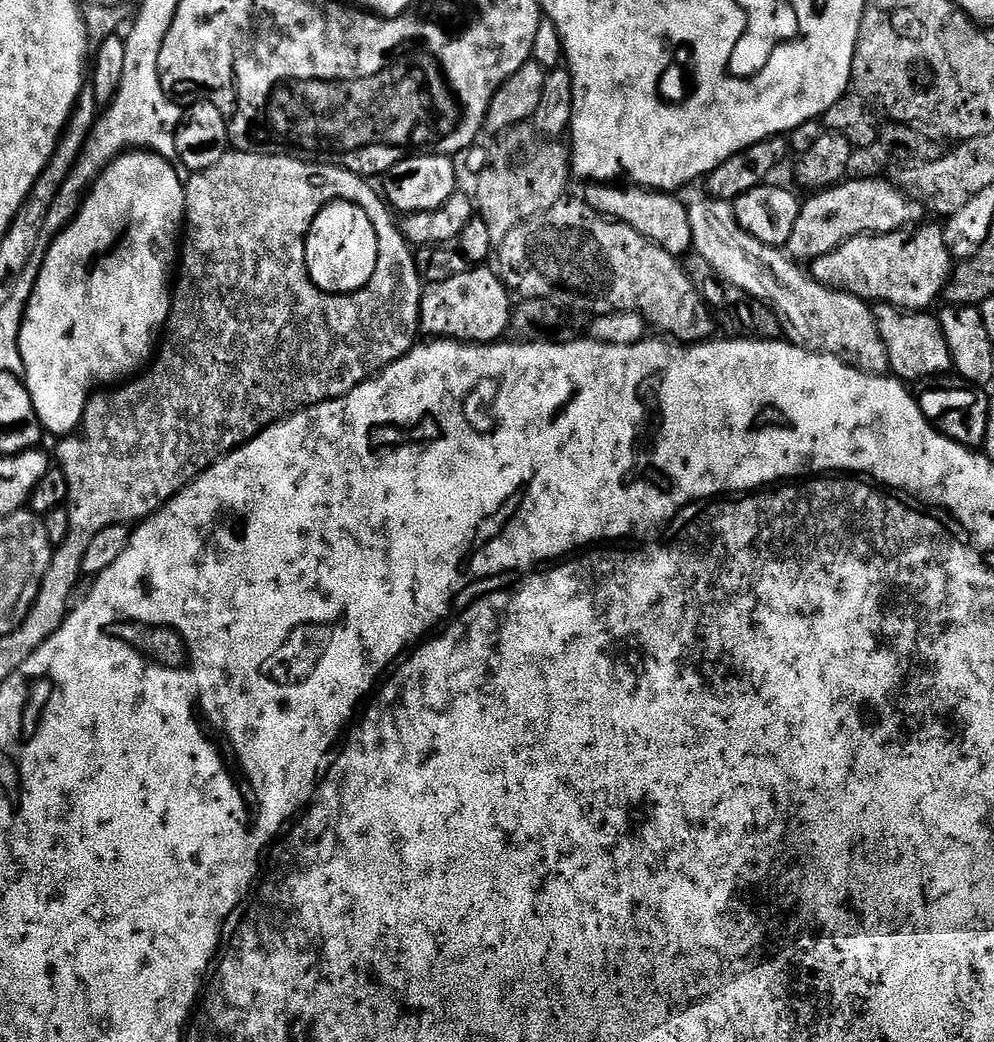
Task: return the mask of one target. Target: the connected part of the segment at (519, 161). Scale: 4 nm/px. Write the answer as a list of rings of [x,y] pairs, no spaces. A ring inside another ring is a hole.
[[[531,123],[519,124],[508,132],[499,133],[495,140],[496,145],[488,148],[489,161],[486,162],[486,168],[474,180],[474,208],[479,219],[484,220],[486,227],[490,229],[493,245],[499,246],[506,238],[506,234],[514,230],[514,226],[533,220],[535,216],[541,216],[543,212],[550,210],[550,206],[554,206],[554,202],[565,199],[567,192],[564,191],[568,188],[568,180],[573,179],[573,174],[569,149],[565,145],[563,148],[559,139],[537,132]]]

